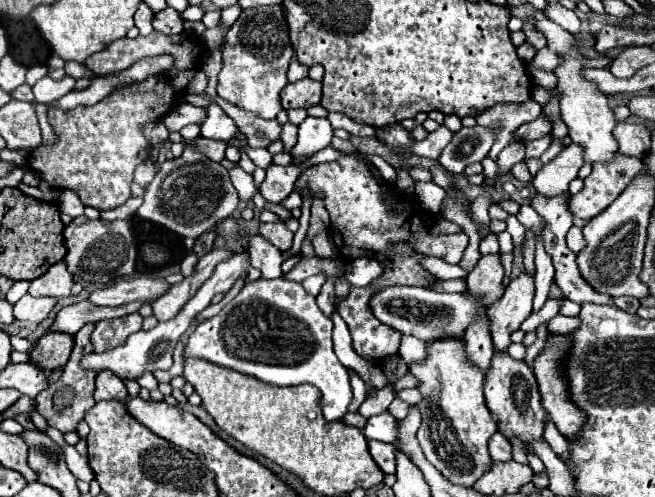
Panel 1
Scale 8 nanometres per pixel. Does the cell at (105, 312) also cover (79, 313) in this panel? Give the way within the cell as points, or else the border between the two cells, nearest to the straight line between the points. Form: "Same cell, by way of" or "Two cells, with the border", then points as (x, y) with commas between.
Same cell, by way of (91, 314)

